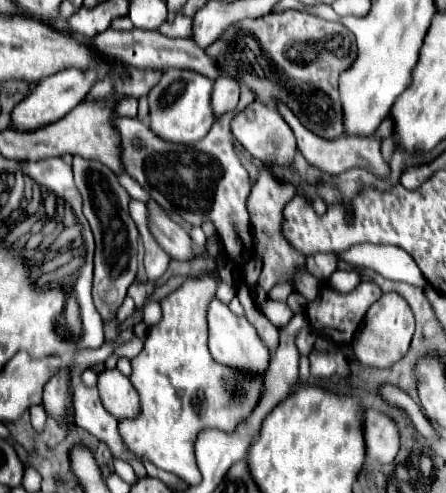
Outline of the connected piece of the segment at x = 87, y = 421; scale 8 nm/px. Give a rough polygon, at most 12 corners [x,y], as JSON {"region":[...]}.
{"region":[[75,383],[75,423],[107,443],[115,457],[131,463],[145,467],[117,433],[117,419],[99,401],[97,389]]}

